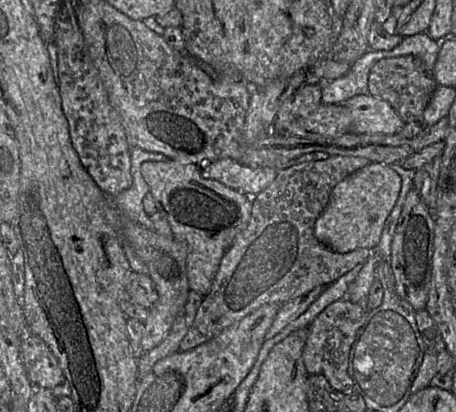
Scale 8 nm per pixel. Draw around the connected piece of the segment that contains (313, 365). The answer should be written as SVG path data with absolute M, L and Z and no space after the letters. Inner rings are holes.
M347 299L328 305L309 325L302 352L308 375L323 375L337 391L355 394L355 386L349 375L349 356L357 331L363 325L367 309Z

